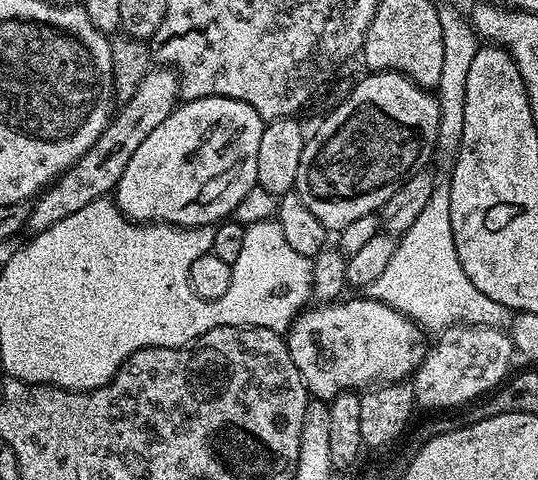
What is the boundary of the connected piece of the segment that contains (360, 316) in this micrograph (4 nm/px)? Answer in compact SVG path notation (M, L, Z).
M381 299L332 301L301 312L286 333L287 347L293 364L300 371L307 392L315 399L328 403L341 392L367 388L376 382L401 382L409 378L422 363L428 345L423 328L385 304Z

